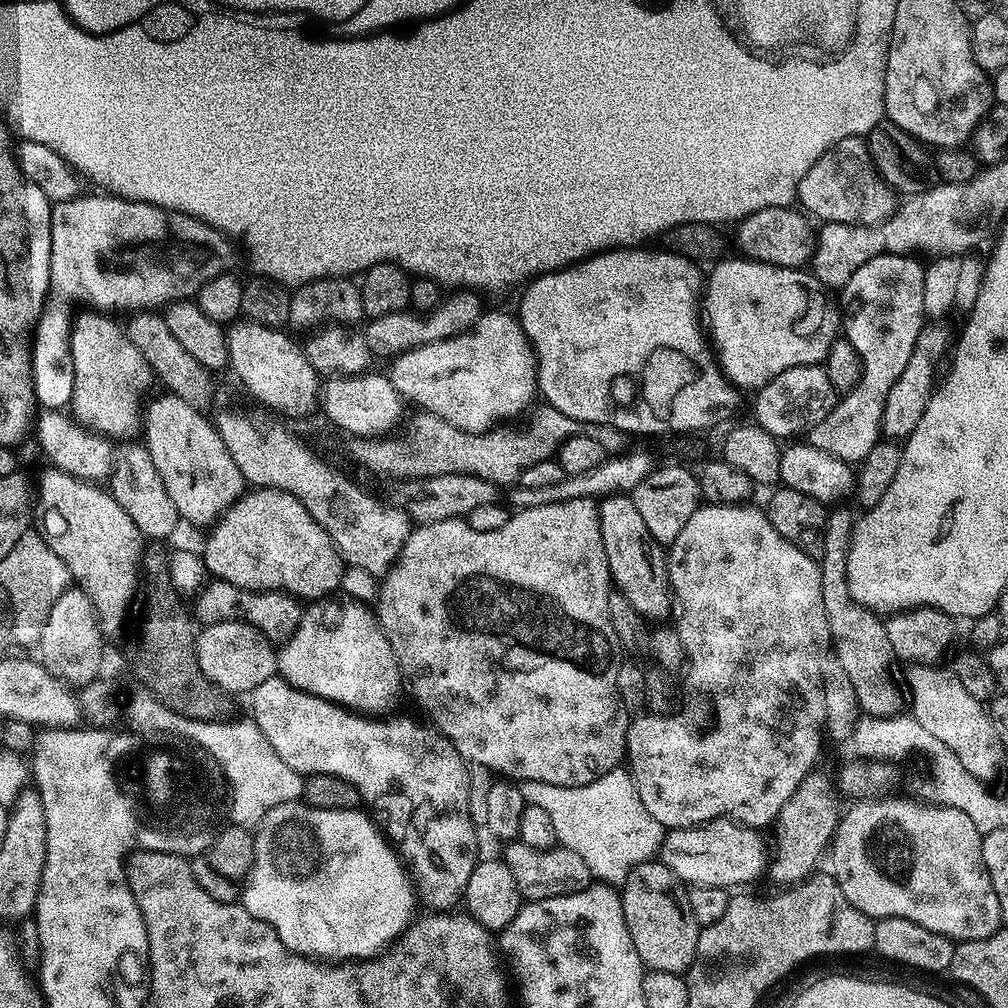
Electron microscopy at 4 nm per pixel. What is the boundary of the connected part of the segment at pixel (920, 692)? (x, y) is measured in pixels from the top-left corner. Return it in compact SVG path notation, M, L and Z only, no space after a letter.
M913 664L907 670L909 672L906 692L910 697L911 716L922 722L922 726L930 730L930 734L934 734L938 742L942 742L942 746L954 750L958 762L962 762L962 766L966 766L966 770L970 770L974 778L992 782L1000 759L1006 756L1006 749L1000 745L998 734L994 734L994 726L988 717L987 707L981 701L975 700L962 686L954 672L947 667Z

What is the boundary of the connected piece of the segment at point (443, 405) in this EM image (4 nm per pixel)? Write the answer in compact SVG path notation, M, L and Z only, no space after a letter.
M485 311L476 324L464 333L410 349L395 357L388 365L387 378L401 398L407 403L409 400L417 404L417 409L432 412L438 418L450 422L450 426L458 426L458 430L467 432L487 432L497 422L519 417L533 403L531 400L538 396L536 351L513 313L511 316L508 312Z

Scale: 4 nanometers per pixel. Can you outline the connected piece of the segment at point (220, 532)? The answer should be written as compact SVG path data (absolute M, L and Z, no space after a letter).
M253 487L222 513L209 532L212 533L204 544L202 559L205 569L215 579L225 580L250 592L285 592L304 602L320 600L341 587L346 565L340 558L340 552L330 534L314 522L306 506L302 506L294 494L286 494L277 488Z

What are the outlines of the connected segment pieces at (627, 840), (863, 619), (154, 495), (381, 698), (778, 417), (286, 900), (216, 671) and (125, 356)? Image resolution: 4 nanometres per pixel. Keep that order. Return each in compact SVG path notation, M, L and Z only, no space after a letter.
M627 767L599 776L586 786L554 786L550 782L526 780L520 784L525 804L542 806L553 822L559 847L574 850L599 883L622 886L639 864L658 852L658 825L642 806Z
M832 508L828 513L828 521L824 527L824 554L819 557L818 563L822 574L822 596L826 606L826 614L830 622L832 631L832 642L835 655L842 662L842 667L850 678L850 683L854 686L854 694L858 694L861 713L870 716L894 716L905 707L906 696L898 685L892 681L892 647L890 638L886 635L884 620L877 613L871 610L862 602L856 600L851 593L851 586L848 582L848 551L852 549L852 531L856 529L857 517L852 516L848 508Z
M120 442L115 445L112 454L112 475L106 481L107 491L130 514L134 526L138 526L140 533L149 541L160 542L168 536L176 527L182 524L174 501L170 494L166 494L166 486L154 466L154 458L150 458L147 447L143 443L128 444L132 442Z
M355 598L345 599L345 604L332 604L321 616L309 615L300 631L291 642L282 648L282 676L295 688L333 700L350 710L361 710L366 714L384 714L396 700L402 685L400 663L392 649L392 641L380 624L377 613L367 603Z
M820 364L794 366L790 370L782 370L778 378L770 378L770 382L758 389L755 396L755 423L777 438L803 437L815 424L822 422L822 418L826 418L830 410L834 410L838 399L836 388Z
M303 802L282 804L274 806L263 816L254 835L256 853L252 869L248 871L248 879L242 885L242 903L246 911L254 914L254 918L258 918L272 927L280 941L288 947L289 952L294 952L298 956L315 958L320 962L359 962L381 955L389 945L400 940L409 925L413 923L412 911L416 908L416 900L418 904L418 892L414 887L413 877L387 835L381 831L377 821L367 811L322 810Z
M226 621L214 625L203 625L196 633L196 661L198 666L202 666L202 674L206 674L206 678L210 682L214 682L223 692L229 694L235 694L235 692L251 694L258 686L262 686L262 682L273 679L278 672L277 649L255 626L244 621Z
M80 310L74 316L72 323L72 341L70 350L74 358L74 390L72 391L71 413L85 427L95 432L100 432L109 438L128 438L132 431L139 429L142 424L142 400L136 393L136 383L140 375L146 372L145 362L142 354L131 345L125 329L120 324L116 325L111 320L111 315L100 310Z

